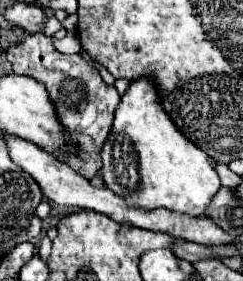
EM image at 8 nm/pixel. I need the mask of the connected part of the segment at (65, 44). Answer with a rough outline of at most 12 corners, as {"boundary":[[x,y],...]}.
{"boundary":[[76,31],[54,39],[54,47],[64,55],[80,53]]}

